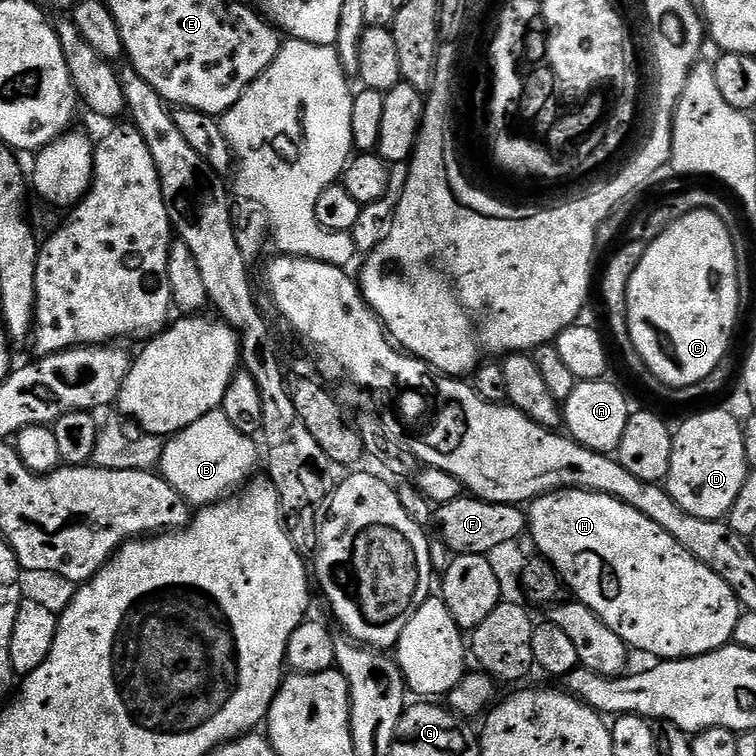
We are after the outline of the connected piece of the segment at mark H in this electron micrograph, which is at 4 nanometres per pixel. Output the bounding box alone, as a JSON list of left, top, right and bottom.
[526,488,742,661]

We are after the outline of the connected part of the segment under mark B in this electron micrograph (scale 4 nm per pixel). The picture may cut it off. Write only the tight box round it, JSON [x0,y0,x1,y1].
[158,410,258,505]

